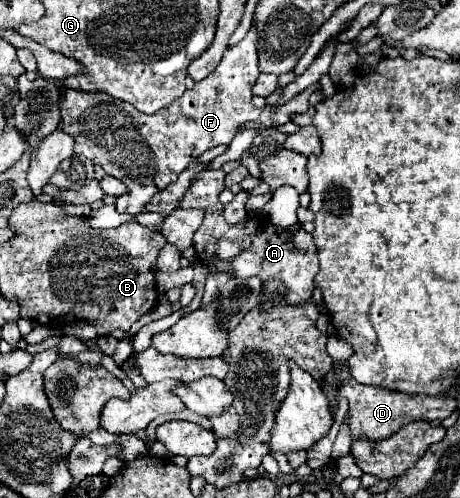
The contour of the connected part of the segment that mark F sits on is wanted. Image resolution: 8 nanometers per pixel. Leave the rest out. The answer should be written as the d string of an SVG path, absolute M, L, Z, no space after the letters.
M253 22L247 36L237 46L225 50L219 66L207 78L151 116L141 114L127 102L113 100L103 92L63 92L59 102L59 128L73 136L75 154L87 156L93 164L101 166L109 176L119 178L127 186L127 194L119 196L115 204L119 212L133 216L143 212L145 204L165 186L175 182L201 152L219 144L231 144L243 122L259 118L261 110L251 104L251 90L261 74L257 62L257 38L257 24Z

